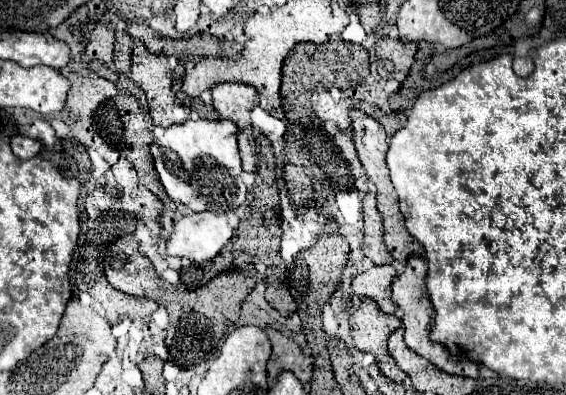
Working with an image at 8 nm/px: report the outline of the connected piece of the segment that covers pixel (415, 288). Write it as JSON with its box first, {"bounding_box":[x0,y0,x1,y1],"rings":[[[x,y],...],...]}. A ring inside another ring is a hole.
{"bounding_box":[393,257,495,379],"rings":[[[411,257],[411,261],[405,265],[405,271],[401,275],[395,277],[393,281],[393,299],[399,305],[399,309],[403,311],[403,327],[405,327],[405,343],[411,351],[419,353],[421,357],[427,357],[433,365],[437,365],[439,369],[445,369],[451,375],[463,375],[463,377],[473,377],[473,379],[486,379],[495,376],[495,373],[481,363],[469,361],[469,359],[459,359],[455,355],[451,355],[443,345],[435,343],[429,339],[429,329],[435,317],[435,309],[429,301],[429,293],[425,287],[425,275],[427,275],[427,263],[421,257]]]}

